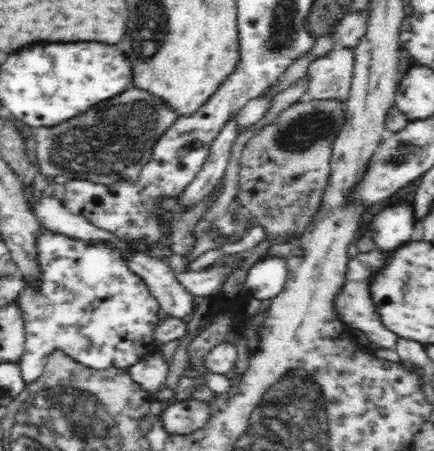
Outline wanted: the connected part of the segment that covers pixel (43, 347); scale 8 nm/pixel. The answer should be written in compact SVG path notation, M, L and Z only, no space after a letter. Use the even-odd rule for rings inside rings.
M48 230L39 237L37 248L42 273L40 289L35 292L28 285L18 297L25 309L26 343L23 356L17 365L26 384L33 383L43 373L46 357L55 347L95 368L110 365L126 368L135 363L137 358L150 352L151 349L147 347L153 339L150 331L160 306L141 279L125 267L114 249L102 243L85 245Z

